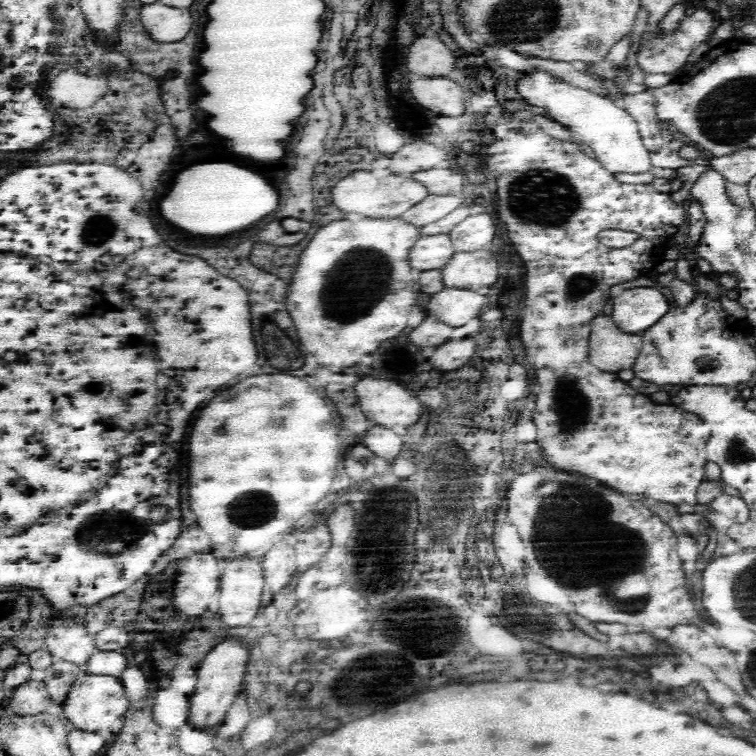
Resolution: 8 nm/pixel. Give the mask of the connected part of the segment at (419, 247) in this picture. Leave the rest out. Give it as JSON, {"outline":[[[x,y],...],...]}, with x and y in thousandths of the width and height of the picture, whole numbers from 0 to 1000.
{"outline":[[[577,310],[556,315],[542,331],[542,352],[553,360],[585,357],[601,339],[595,310]]]}

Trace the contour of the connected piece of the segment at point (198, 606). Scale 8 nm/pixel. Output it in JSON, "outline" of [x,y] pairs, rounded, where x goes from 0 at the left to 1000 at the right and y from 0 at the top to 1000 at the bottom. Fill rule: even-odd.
{"outline":[[[257,733],[238,746],[228,796],[235,812],[265,815],[291,772],[291,751],[280,733]]]}

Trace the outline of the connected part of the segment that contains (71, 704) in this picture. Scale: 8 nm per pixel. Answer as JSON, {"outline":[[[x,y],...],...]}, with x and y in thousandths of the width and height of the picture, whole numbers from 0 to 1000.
{"outline":[[[114,892],[108,897],[101,897],[101,902],[95,905],[93,915],[87,918],[85,929],[82,929],[82,939],[79,944],[87,950],[87,955],[98,963],[98,966],[114,966],[114,968],[135,968],[143,966],[151,971],[159,968],[161,963],[161,952],[164,944],[169,942],[172,926],[167,918],[164,905],[151,897],[151,894],[124,894],[124,892]]]}

